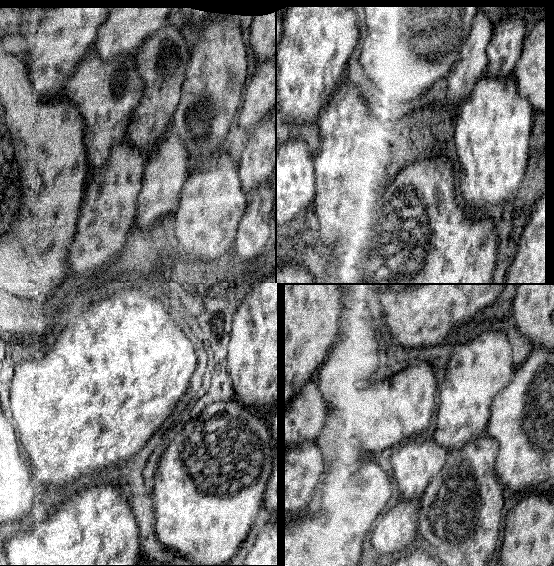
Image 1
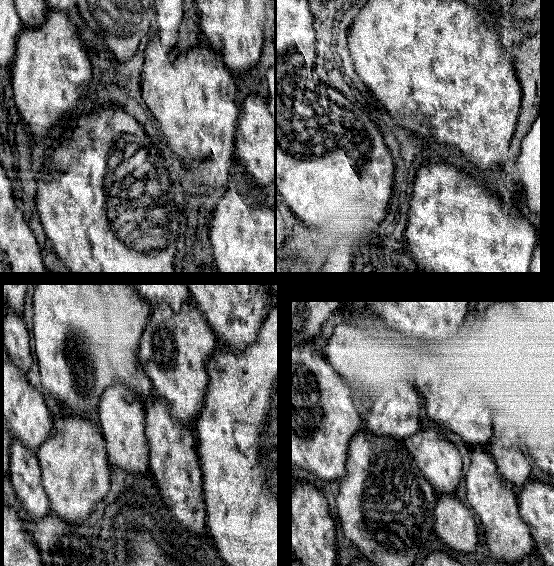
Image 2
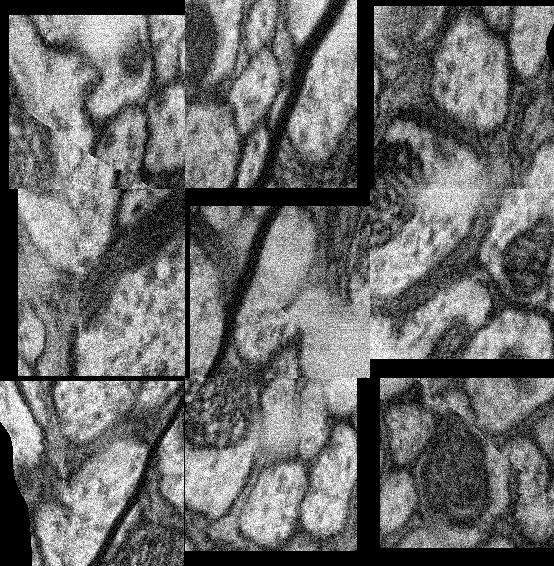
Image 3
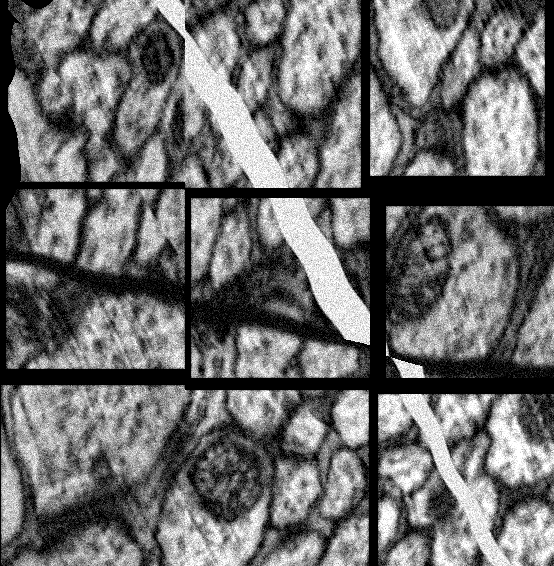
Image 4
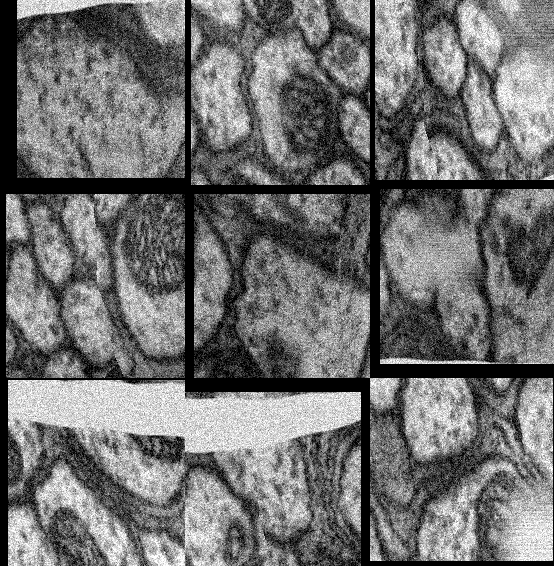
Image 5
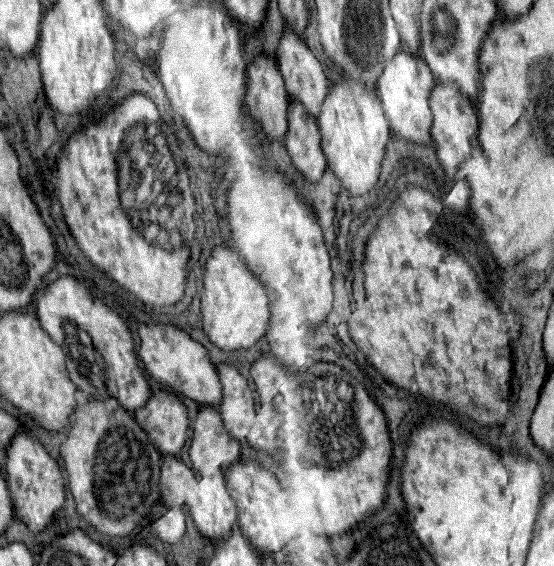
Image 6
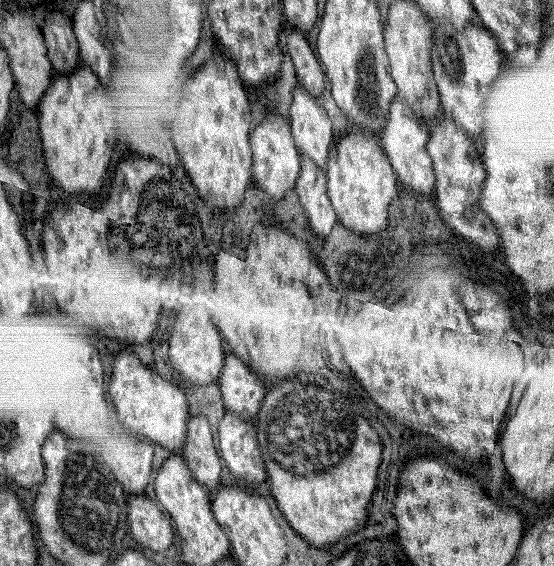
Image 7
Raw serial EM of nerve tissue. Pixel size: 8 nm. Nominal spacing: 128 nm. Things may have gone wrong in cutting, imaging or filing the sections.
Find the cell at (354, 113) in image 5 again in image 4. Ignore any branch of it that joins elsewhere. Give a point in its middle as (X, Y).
(407, 560)

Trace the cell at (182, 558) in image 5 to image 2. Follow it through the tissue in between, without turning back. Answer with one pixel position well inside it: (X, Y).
(451, 400)

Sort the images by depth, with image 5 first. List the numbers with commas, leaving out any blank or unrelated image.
5, 6, 3, 2, 7, 1, 4

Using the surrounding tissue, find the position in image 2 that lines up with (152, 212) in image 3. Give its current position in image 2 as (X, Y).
(180, 499)

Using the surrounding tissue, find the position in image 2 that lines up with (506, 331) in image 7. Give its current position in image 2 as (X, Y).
(479, 49)

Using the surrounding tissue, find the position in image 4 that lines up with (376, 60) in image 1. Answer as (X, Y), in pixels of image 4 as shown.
(383, 15)

